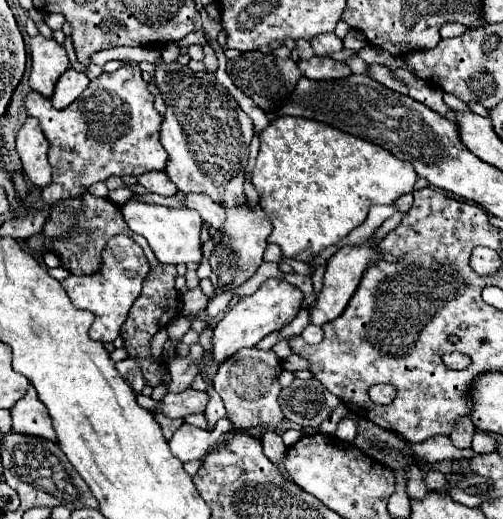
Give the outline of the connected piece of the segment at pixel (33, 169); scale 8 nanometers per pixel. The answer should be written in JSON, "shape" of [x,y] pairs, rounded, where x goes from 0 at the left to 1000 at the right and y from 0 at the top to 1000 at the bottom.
{"shape":[[[58,225],[34,256],[34,295],[46,310],[46,326],[70,360],[101,353],[101,318],[93,310],[97,272],[89,268],[78,233]]]}

